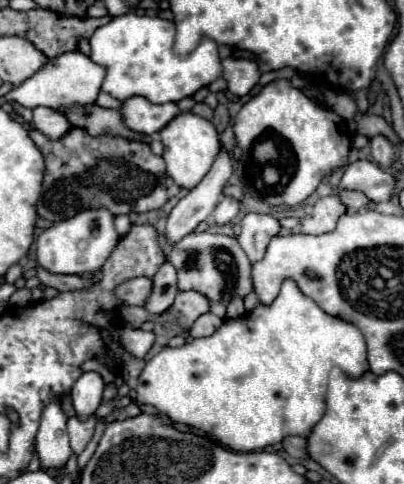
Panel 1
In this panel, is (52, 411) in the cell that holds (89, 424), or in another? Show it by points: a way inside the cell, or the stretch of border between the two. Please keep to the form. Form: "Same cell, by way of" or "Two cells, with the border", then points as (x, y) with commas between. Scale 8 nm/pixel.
Two cells, with the border (68, 419), (67, 431), (69, 434), (71, 449), (74, 451), (74, 453)

